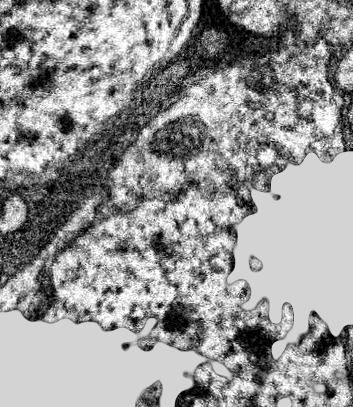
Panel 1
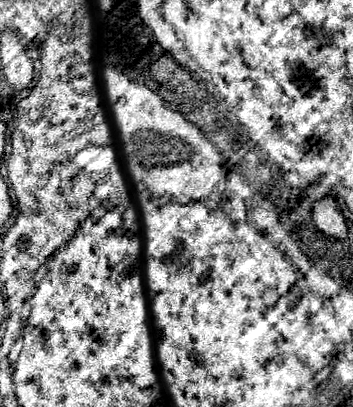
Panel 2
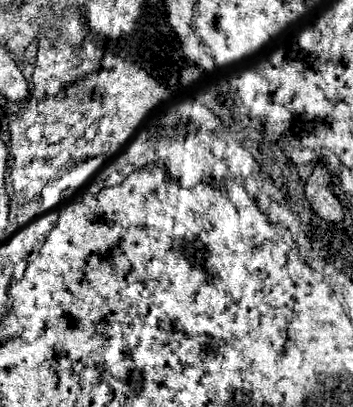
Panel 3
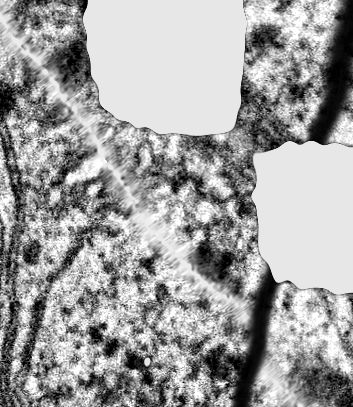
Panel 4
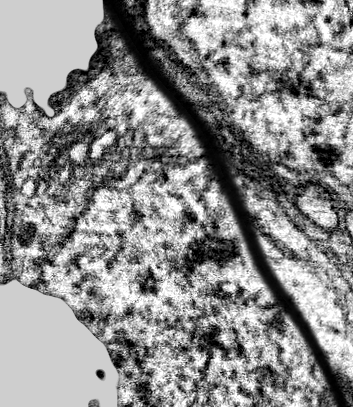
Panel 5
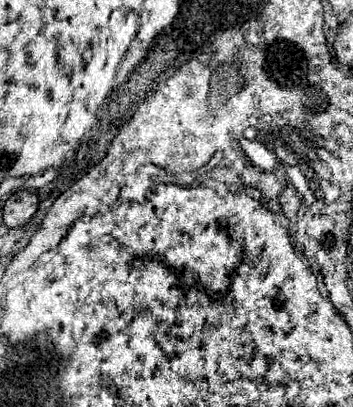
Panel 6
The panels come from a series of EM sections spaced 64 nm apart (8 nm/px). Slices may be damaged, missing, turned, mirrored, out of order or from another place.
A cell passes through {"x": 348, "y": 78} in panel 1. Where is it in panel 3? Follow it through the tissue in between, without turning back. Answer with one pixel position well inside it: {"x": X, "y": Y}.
{"x": 9, "y": 78}

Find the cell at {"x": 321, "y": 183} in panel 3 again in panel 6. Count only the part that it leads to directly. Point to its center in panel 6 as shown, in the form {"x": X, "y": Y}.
{"x": 20, "y": 209}

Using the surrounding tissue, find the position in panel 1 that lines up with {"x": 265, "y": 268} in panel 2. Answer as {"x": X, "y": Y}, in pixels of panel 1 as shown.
{"x": 74, "y": 263}

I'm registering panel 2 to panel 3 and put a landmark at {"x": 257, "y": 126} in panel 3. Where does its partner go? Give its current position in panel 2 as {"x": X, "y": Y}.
{"x": 263, "y": 152}

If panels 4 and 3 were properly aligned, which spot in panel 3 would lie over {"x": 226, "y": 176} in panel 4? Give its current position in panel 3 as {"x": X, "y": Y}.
{"x": 194, "y": 157}

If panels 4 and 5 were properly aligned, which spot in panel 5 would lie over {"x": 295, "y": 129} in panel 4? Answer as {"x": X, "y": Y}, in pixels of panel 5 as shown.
{"x": 248, "y": 132}

